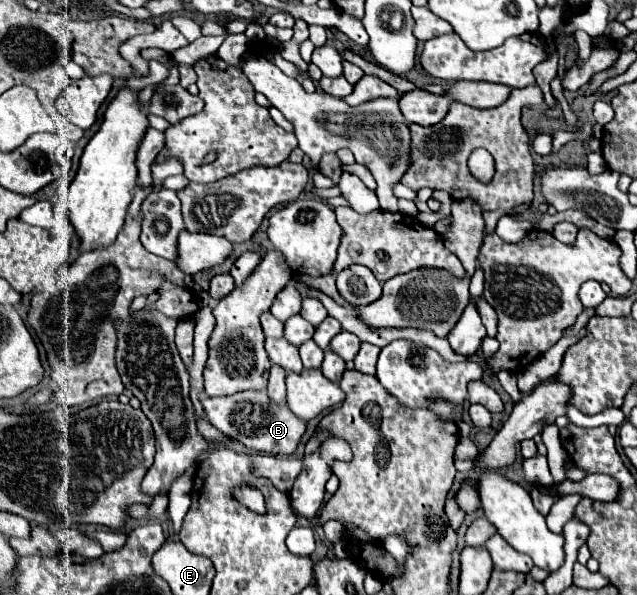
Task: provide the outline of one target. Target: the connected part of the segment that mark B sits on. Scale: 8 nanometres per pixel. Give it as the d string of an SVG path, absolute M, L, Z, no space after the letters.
M243 391L229 397L201 397L201 405L211 425L229 435L231 439L247 445L249 449L263 453L283 453L289 455L297 449L301 435L305 433L305 421L297 419L287 405L273 403L265 391Z

